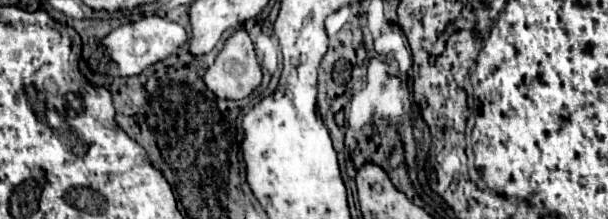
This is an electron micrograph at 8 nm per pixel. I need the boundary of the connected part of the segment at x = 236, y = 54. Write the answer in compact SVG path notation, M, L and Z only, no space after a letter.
M237 30L233 36L227 38L223 50L217 54L211 68L205 72L205 84L211 88L219 98L241 100L247 98L259 84L261 84L261 66L255 58L255 48L245 30Z

